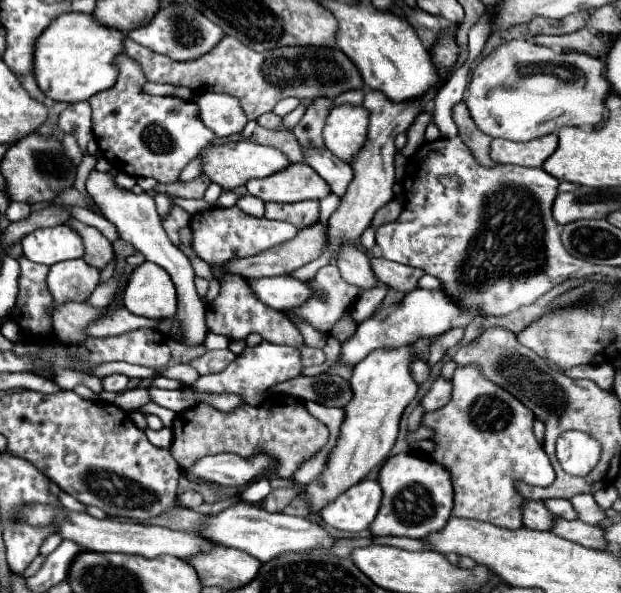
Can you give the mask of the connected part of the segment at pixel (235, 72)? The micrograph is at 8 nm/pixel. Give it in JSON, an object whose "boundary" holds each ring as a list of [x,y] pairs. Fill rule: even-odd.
{"boundary":[[[125,37],[125,53],[141,65],[147,81],[189,87],[195,95],[207,91],[233,95],[239,99],[249,119],[257,119],[259,115],[273,111],[273,107],[285,97],[335,99],[349,89],[363,89],[365,85],[353,61],[349,61],[349,57],[345,57],[345,53],[341,53],[337,47],[277,47],[257,53],[235,37],[223,37],[221,43],[211,49],[211,53],[179,63]]]}

